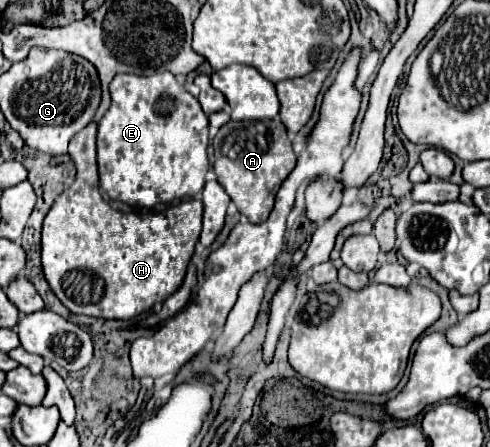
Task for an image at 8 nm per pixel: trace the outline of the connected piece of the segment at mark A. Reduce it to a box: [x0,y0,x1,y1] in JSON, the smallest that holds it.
[213,118,295,224]

